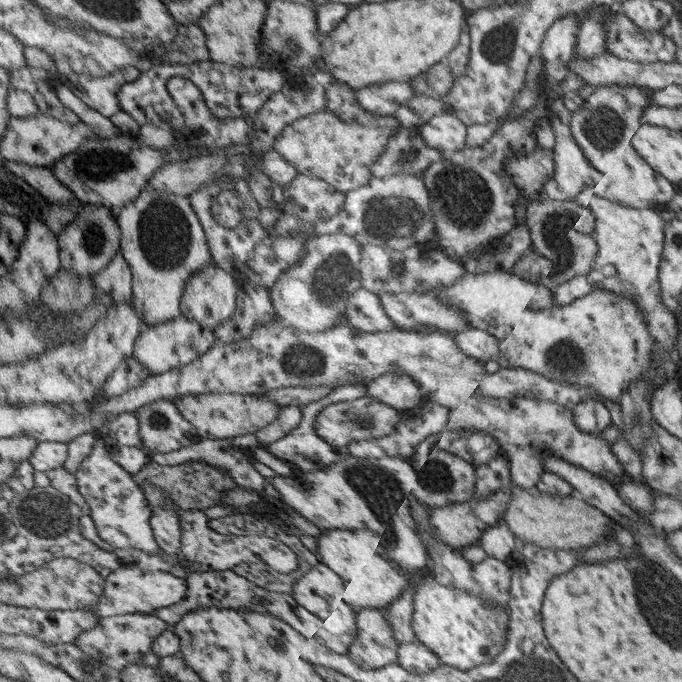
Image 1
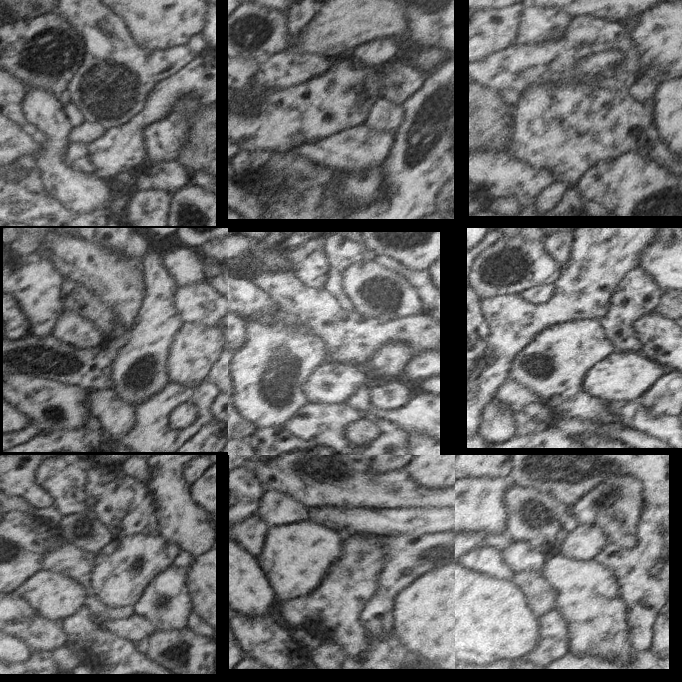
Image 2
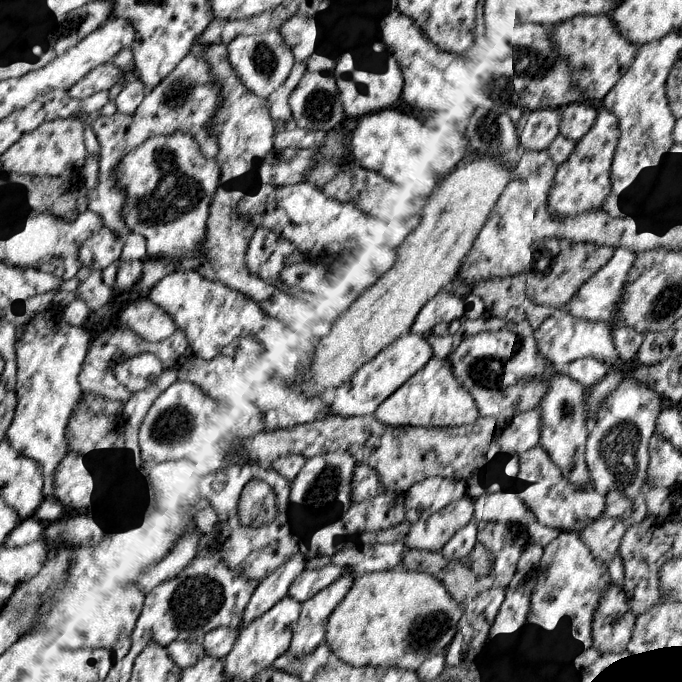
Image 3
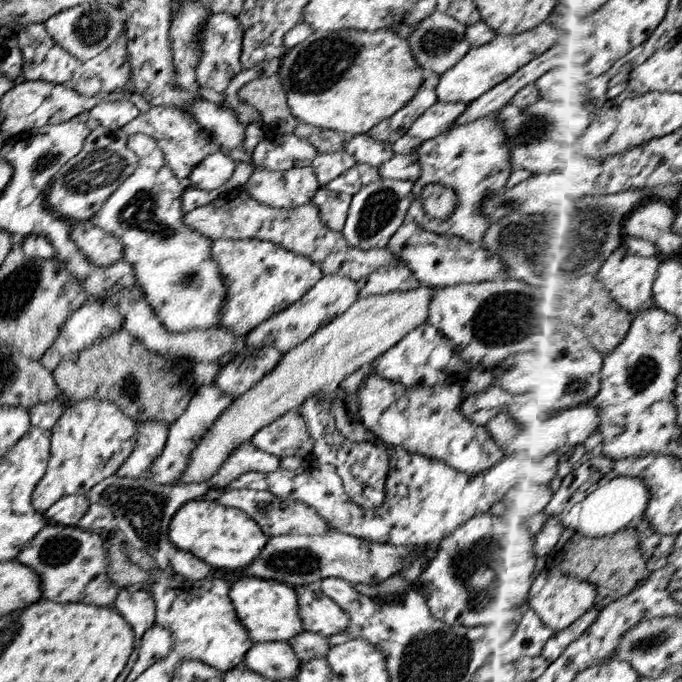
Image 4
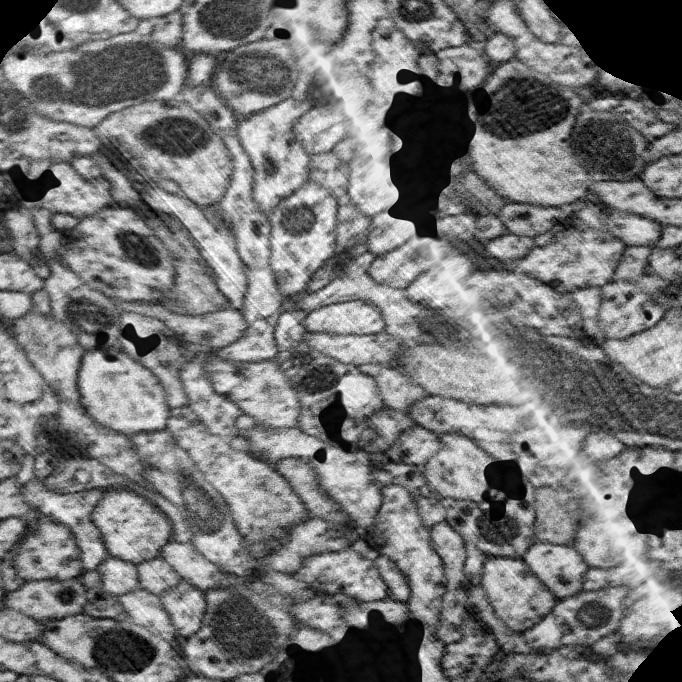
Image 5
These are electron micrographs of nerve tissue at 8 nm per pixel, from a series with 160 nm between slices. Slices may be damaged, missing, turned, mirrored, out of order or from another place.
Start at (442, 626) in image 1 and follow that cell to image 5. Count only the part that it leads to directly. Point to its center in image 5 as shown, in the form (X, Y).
(134, 530)

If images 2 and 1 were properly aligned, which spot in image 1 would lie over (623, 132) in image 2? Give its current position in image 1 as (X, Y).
(304, 518)

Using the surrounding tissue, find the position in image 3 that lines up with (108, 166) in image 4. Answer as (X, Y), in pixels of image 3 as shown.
(606, 446)

